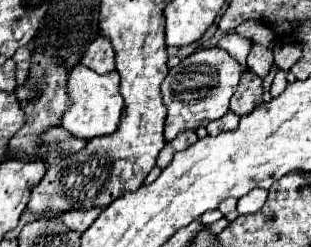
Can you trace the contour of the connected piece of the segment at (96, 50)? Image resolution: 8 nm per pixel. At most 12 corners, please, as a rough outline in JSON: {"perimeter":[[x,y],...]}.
{"perimeter":[[97,37],[81,61],[97,73],[115,69],[115,51]]}

